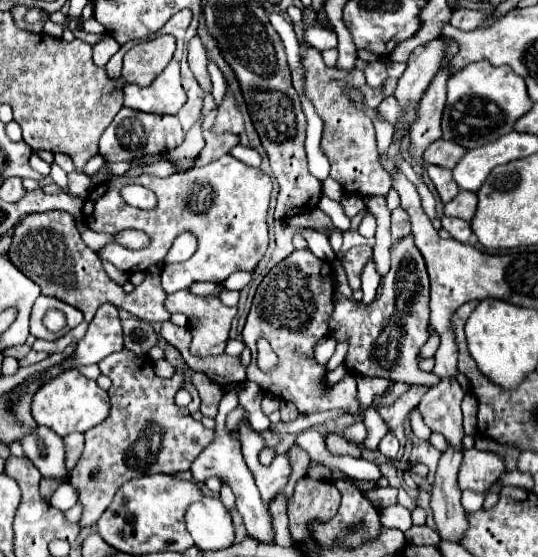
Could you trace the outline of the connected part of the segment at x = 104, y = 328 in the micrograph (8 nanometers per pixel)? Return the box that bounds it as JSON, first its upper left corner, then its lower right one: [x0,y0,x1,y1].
[42,303,122,381]

